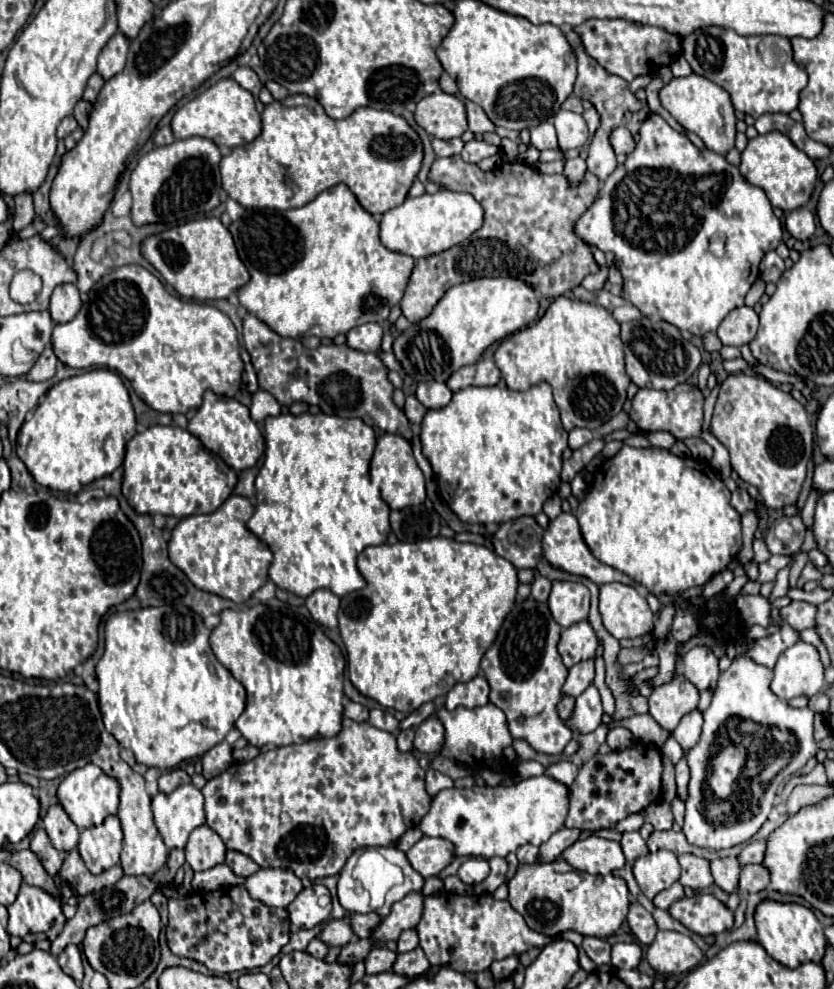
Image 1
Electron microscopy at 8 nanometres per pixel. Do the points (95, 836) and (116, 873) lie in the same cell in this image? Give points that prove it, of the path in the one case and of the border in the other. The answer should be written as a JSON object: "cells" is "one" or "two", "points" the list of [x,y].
{"cells":"two","points":[[77,848],[86,867],[94,875],[108,871],[108,869],[120,863]]}

